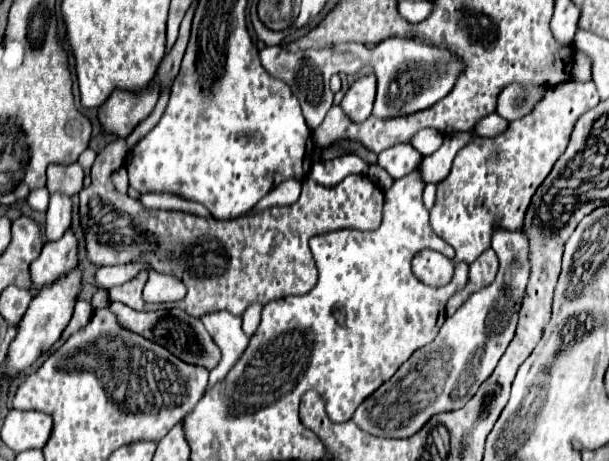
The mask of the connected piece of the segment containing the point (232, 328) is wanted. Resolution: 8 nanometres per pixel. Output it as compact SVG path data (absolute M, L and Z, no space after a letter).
M229 312L205 314L201 318L201 322L207 328L207 332L211 334L211 338L215 340L215 344L221 348L221 354L223 354L219 364L209 374L209 388L213 388L235 366L235 360L239 360L239 356L245 352L249 338L241 330L241 318L235 318Z

